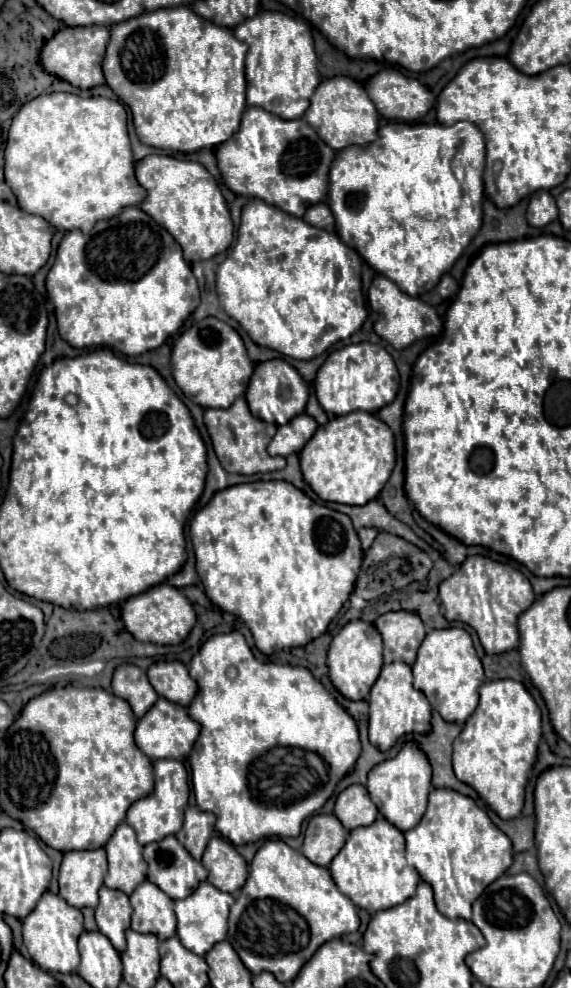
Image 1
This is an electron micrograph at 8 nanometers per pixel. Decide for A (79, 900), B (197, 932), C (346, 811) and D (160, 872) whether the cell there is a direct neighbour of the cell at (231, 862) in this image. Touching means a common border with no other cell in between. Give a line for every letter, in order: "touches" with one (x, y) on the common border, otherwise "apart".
A: apart
B: touches (219, 889)
C: apart
D: touches (205, 869)

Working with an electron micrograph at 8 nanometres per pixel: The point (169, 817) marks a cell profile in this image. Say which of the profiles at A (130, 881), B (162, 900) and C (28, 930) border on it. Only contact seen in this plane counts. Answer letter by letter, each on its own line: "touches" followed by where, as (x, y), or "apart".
A: touches (135, 832)
B: apart
C: apart

